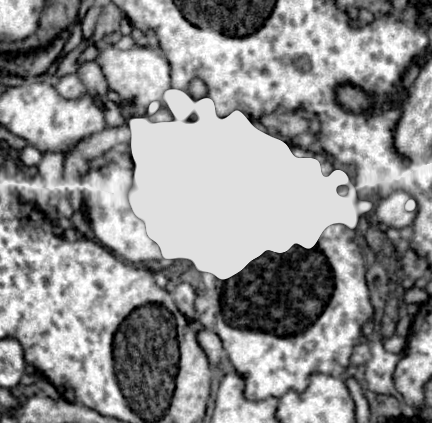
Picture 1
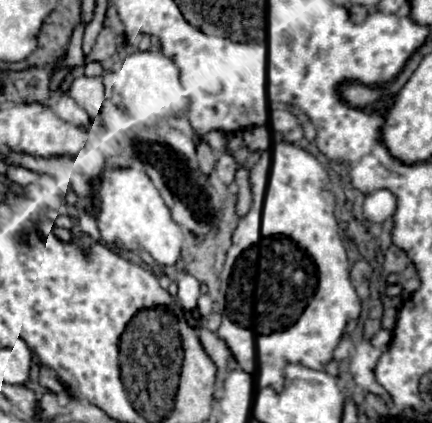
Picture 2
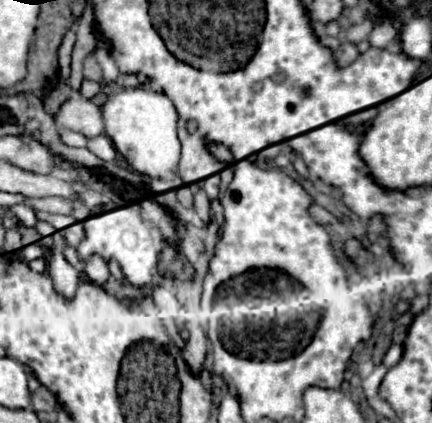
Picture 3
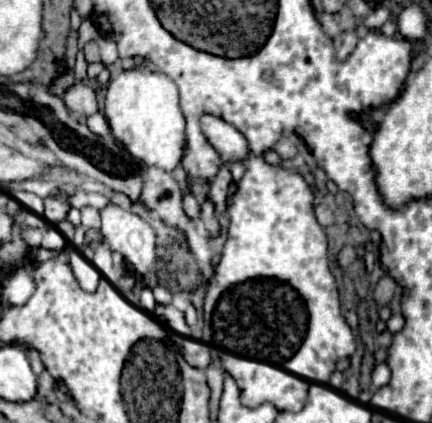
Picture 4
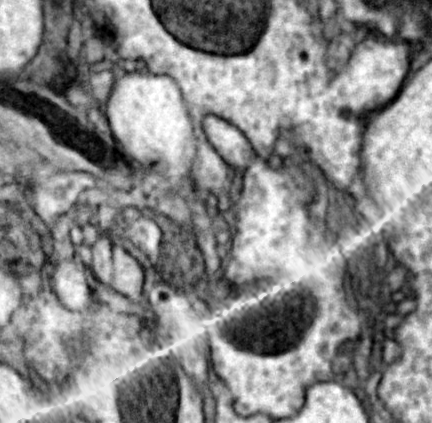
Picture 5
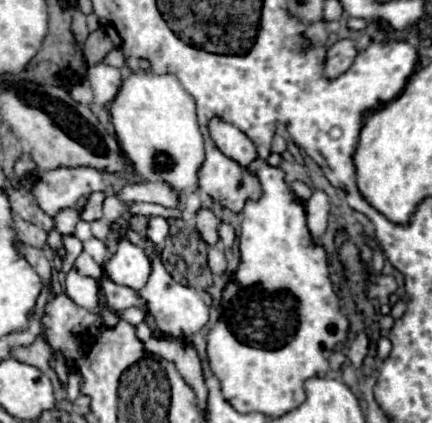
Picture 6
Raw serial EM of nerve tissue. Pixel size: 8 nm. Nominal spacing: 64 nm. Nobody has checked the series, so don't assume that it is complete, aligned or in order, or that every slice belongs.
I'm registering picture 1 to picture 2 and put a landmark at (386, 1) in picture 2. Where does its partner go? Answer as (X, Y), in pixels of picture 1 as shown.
(386, 8)

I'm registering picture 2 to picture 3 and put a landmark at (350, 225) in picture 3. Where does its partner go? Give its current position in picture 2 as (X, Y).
(352, 205)

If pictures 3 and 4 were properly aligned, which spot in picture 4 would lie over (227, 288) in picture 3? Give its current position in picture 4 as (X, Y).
(230, 289)

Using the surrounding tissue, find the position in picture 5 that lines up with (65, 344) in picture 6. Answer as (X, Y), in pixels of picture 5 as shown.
(56, 352)

